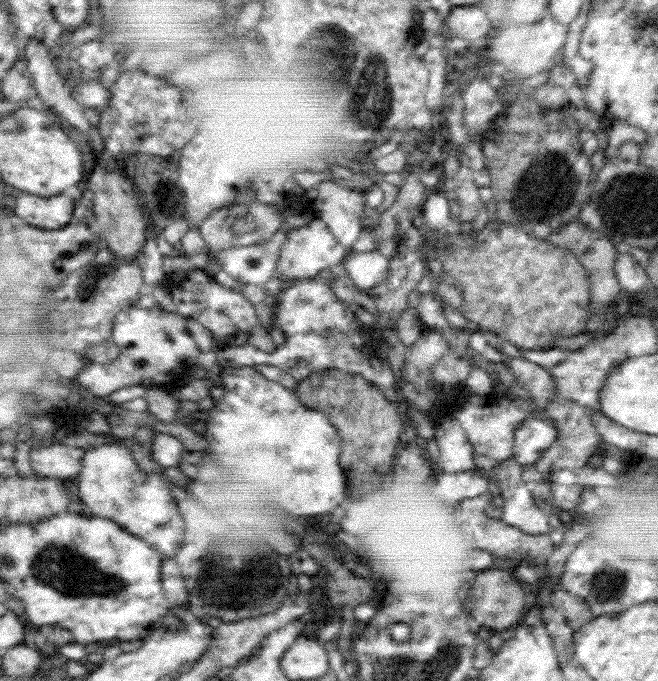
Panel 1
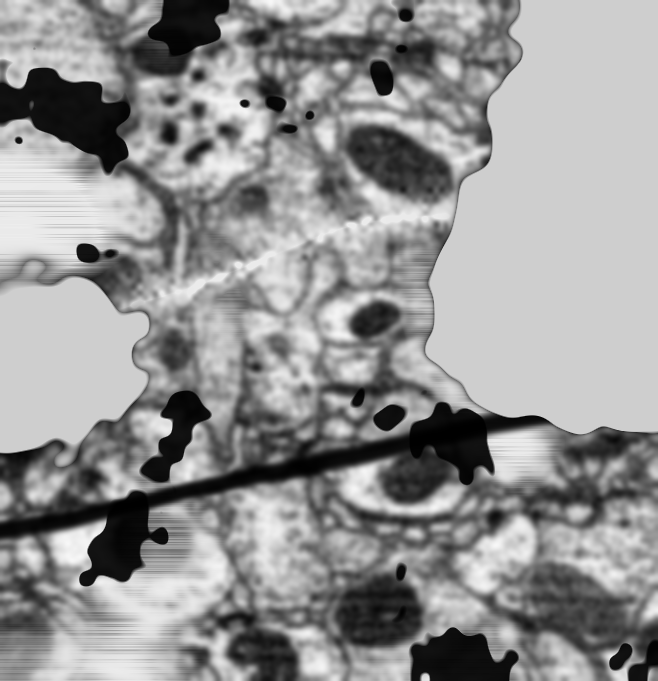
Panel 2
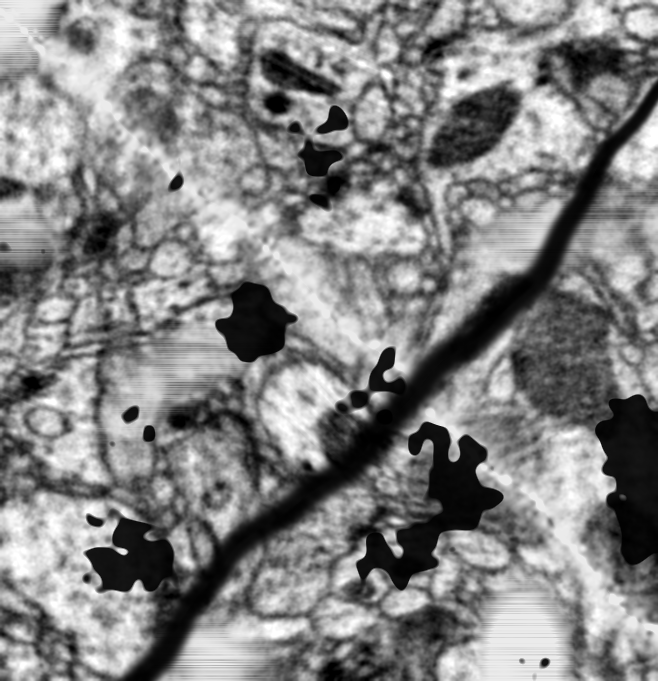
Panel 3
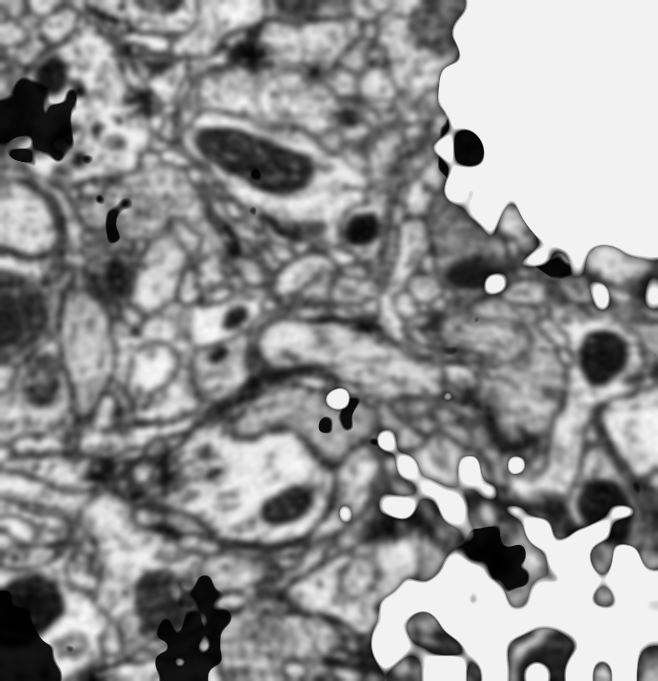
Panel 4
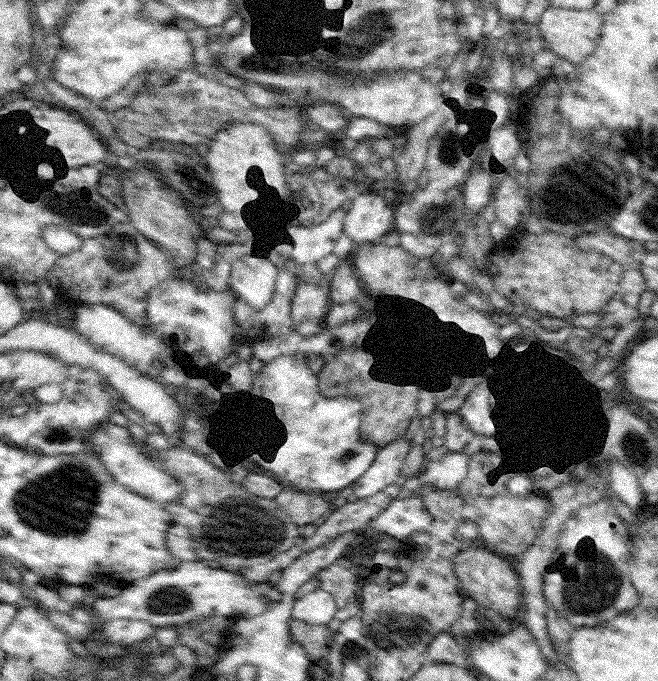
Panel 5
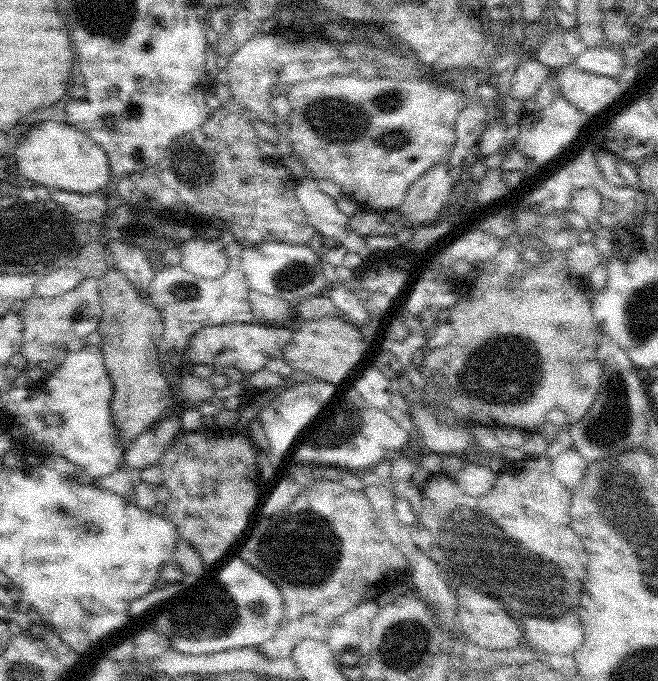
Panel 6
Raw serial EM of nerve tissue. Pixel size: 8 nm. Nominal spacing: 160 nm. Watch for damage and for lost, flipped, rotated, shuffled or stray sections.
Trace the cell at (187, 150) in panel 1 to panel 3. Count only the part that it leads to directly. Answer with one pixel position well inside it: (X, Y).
(171, 260)

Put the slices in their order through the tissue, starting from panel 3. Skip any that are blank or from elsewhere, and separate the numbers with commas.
3, 6, 2, 4, 5, 1

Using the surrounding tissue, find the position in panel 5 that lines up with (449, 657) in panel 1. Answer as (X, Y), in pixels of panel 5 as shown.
(440, 611)

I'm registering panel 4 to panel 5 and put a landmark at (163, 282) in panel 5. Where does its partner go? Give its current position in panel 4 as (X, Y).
(77, 397)

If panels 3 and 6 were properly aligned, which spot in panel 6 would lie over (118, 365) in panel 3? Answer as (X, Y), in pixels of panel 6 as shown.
(126, 367)

